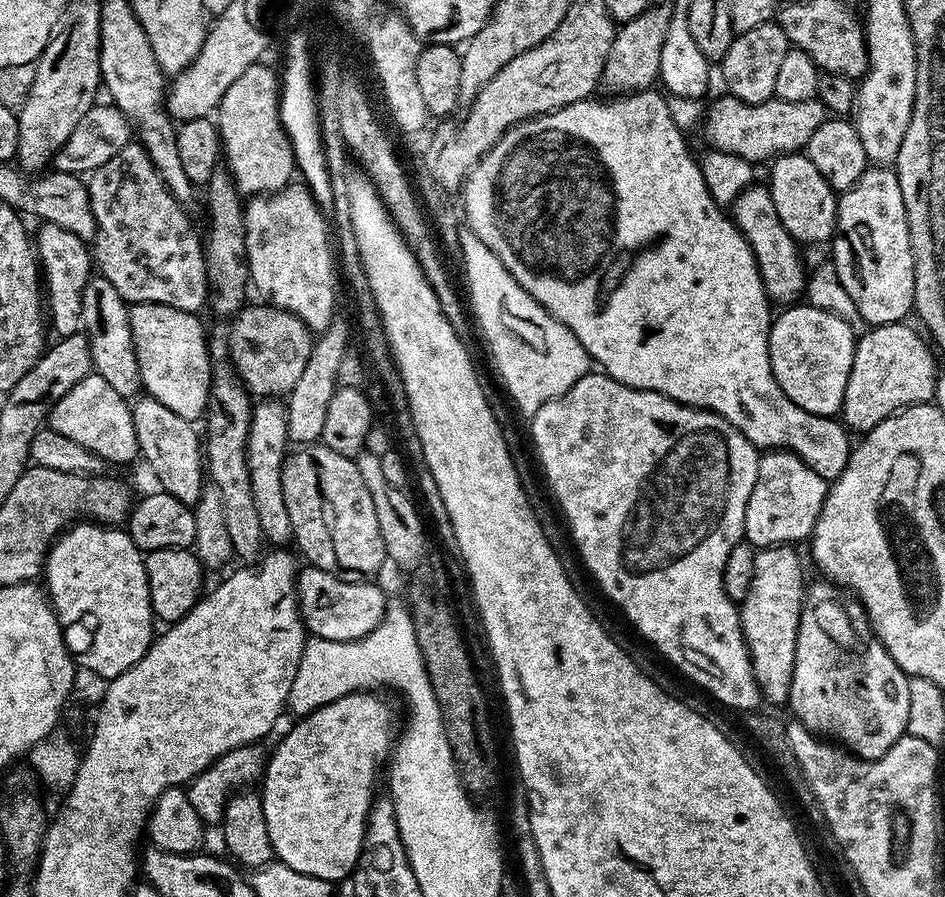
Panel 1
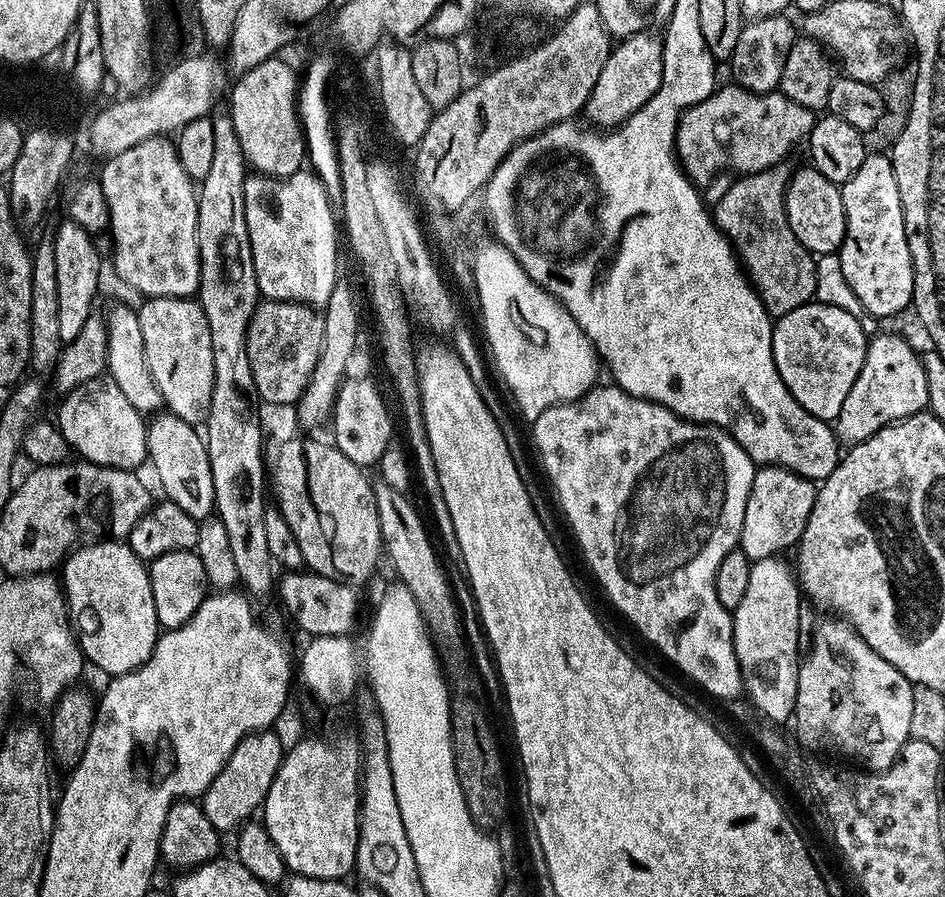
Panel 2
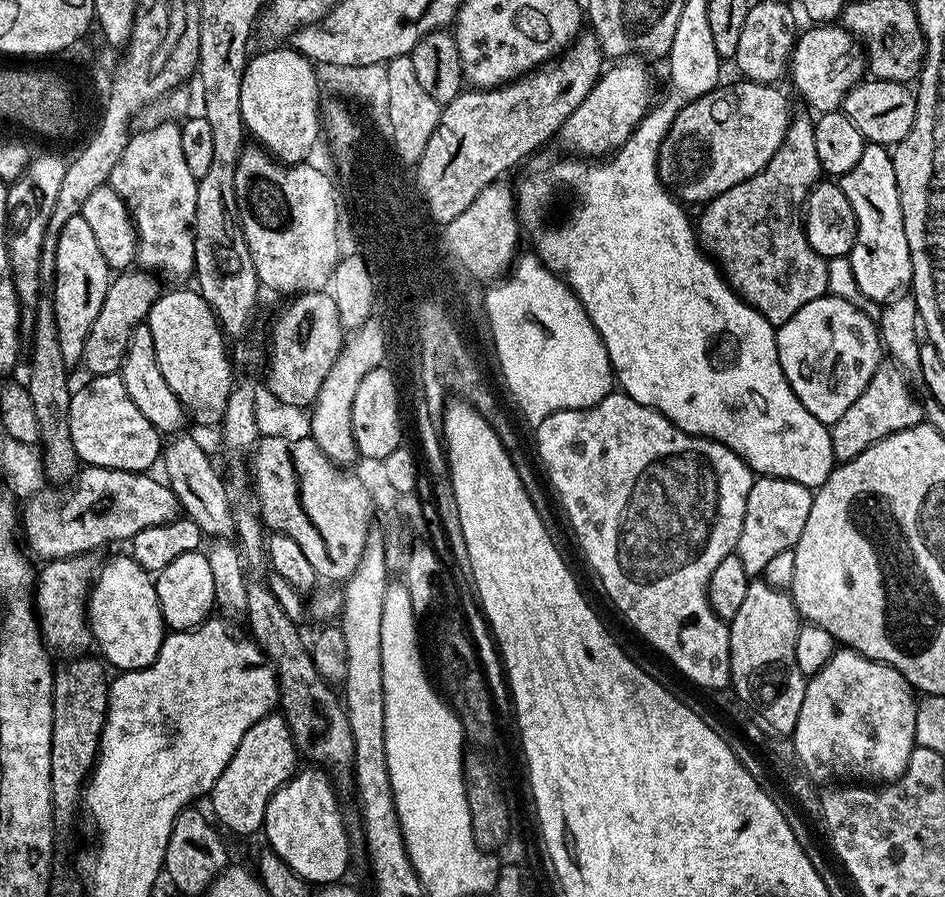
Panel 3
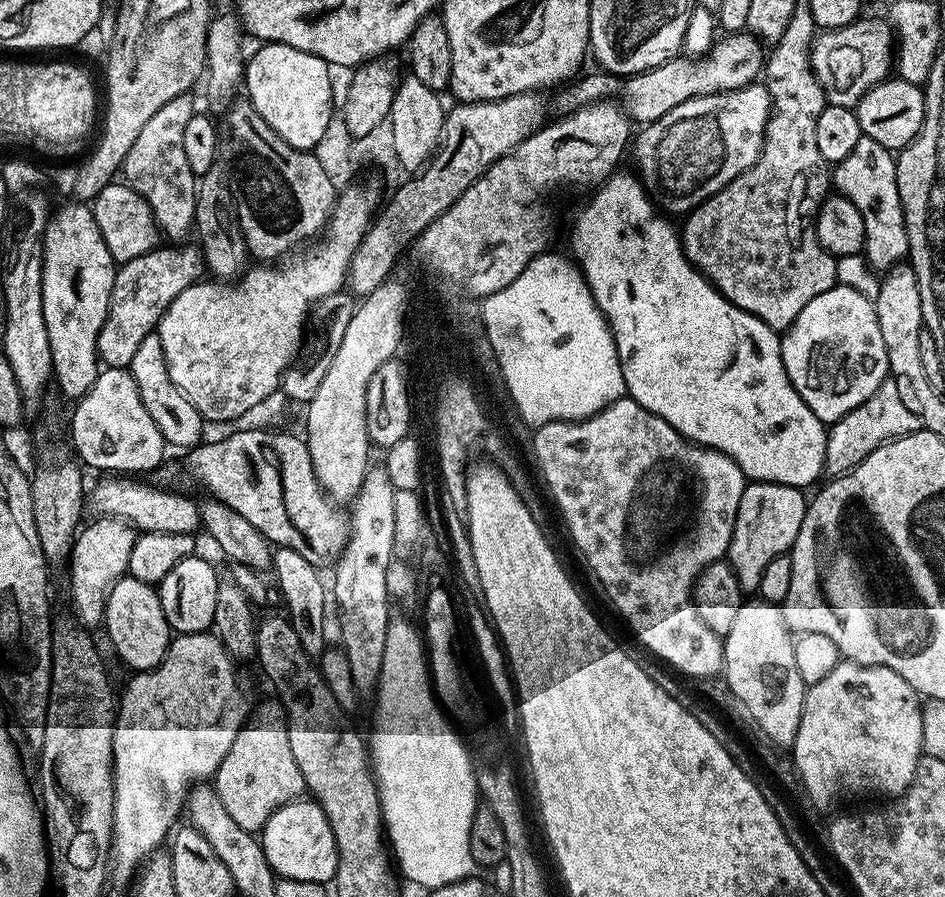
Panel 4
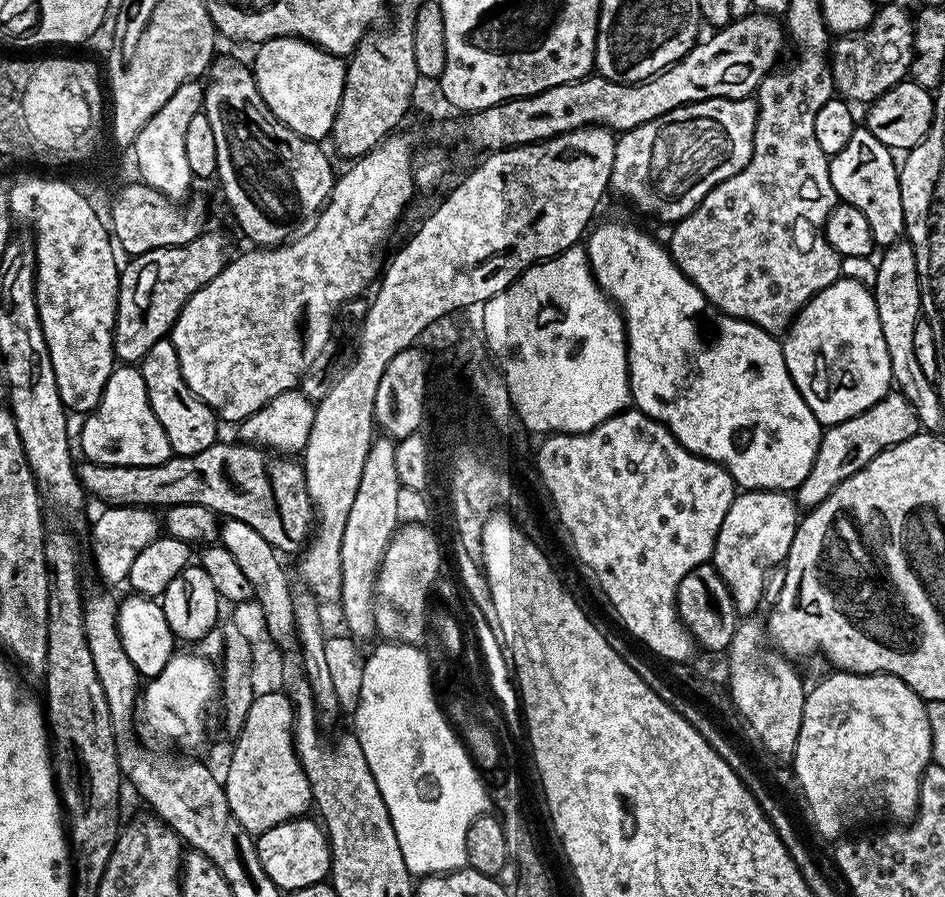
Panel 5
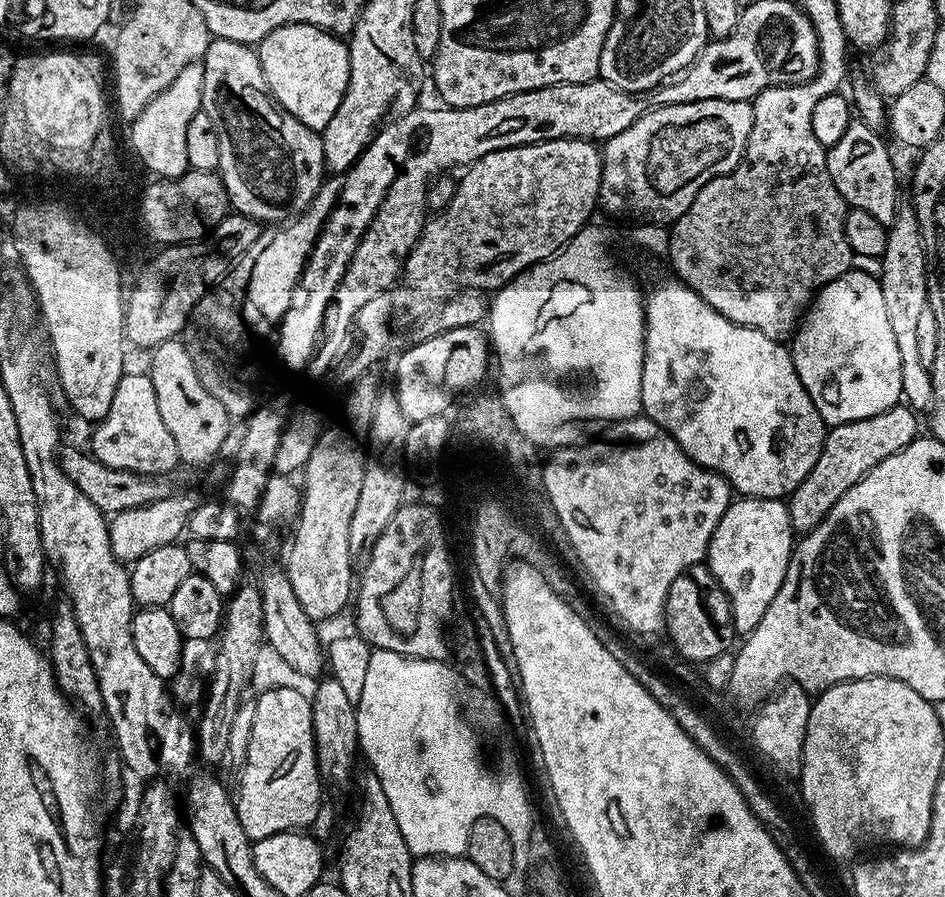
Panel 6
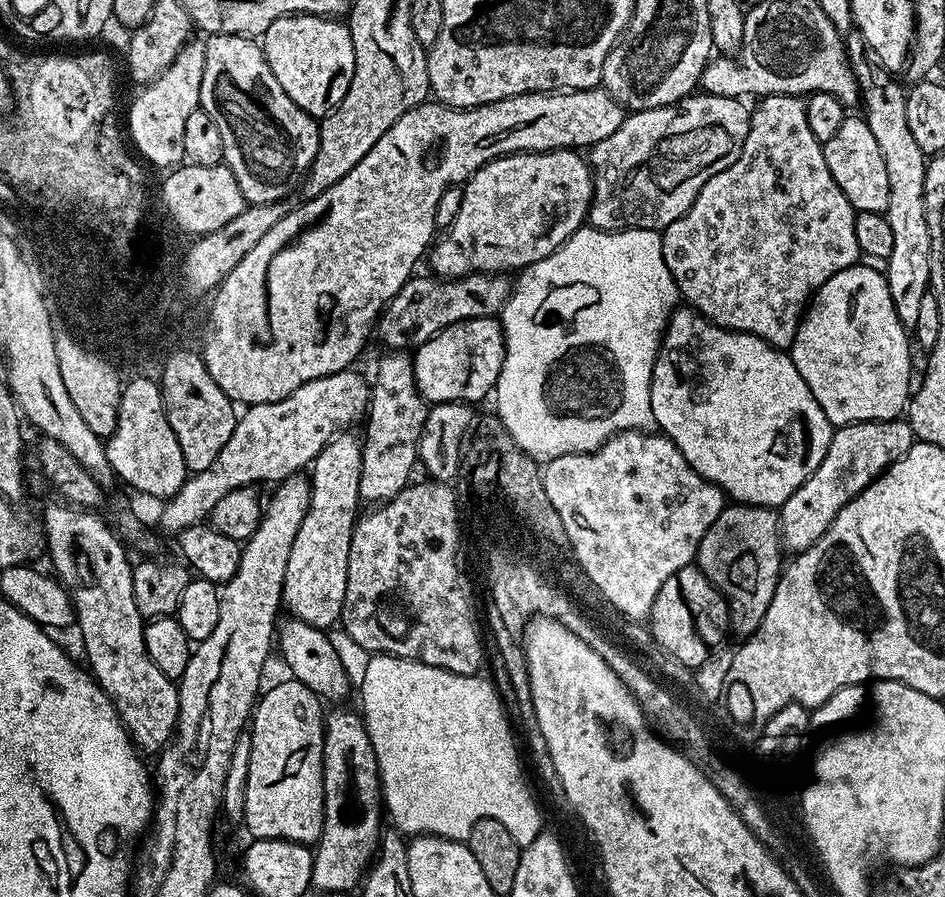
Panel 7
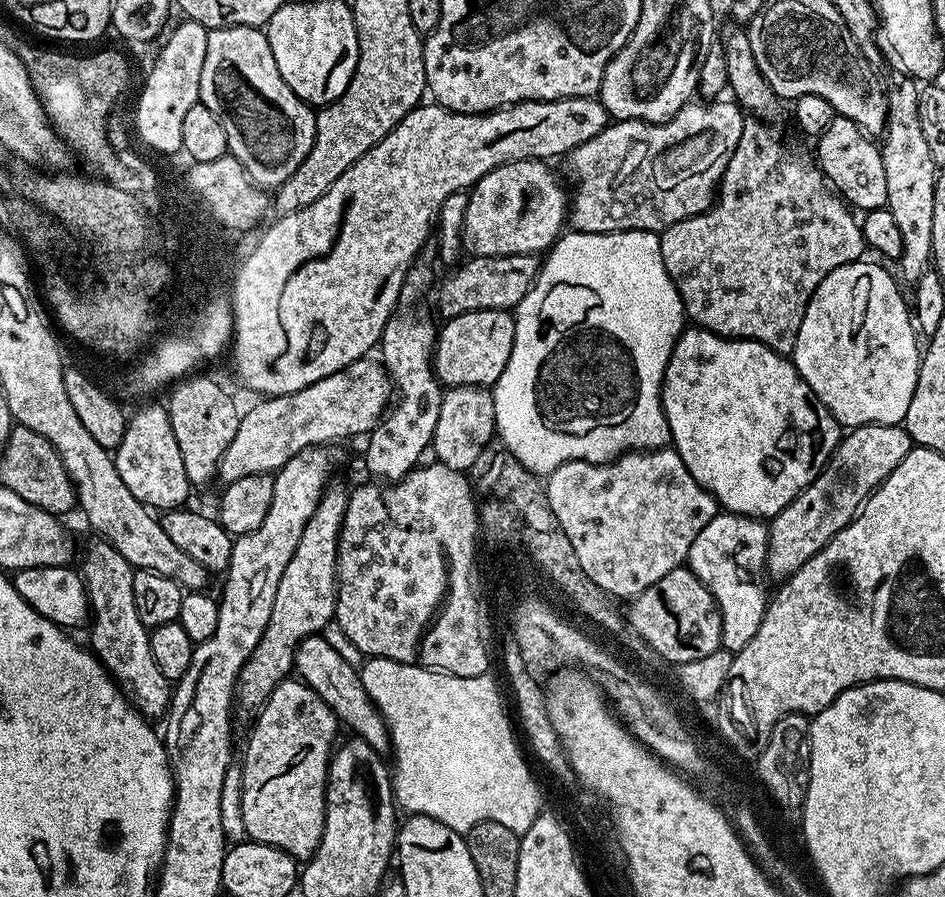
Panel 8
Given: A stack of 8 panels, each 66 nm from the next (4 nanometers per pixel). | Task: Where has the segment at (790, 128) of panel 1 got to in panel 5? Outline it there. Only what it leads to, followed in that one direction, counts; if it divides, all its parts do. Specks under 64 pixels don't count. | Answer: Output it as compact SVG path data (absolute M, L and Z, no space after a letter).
M710 98L684 104L681 108L662 114L662 118L654 118L634 130L619 133L614 150L614 168L610 174L611 191L629 200L638 211L657 216L657 221L678 221L690 214L698 202L702 202L702 198L706 198L706 194L718 186L718 182L726 182L726 178L738 174L738 170L750 162L757 118L755 99Z

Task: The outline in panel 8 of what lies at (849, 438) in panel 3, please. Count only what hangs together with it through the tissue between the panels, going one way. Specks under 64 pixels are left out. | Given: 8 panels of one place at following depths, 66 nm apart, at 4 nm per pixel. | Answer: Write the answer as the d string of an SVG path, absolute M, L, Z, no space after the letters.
M864 424L841 435L828 464L786 506L777 516L771 517L768 524L768 570L767 575L783 582L795 574L818 550L822 550L856 517L861 504L871 496L872 491L883 482L906 458L913 447L910 434L899 424Z

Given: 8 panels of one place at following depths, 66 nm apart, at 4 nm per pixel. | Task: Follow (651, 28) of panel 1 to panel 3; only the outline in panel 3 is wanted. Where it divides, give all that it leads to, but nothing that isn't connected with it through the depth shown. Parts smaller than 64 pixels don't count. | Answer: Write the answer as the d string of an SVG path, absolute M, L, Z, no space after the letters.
M626 56L613 63L612 69L601 71L599 80L590 94L586 94L582 106L578 106L578 110L574 110L574 114L570 114L560 127L558 141L565 153L580 158L604 158L624 145L653 103L652 76L644 64L647 63L643 59Z

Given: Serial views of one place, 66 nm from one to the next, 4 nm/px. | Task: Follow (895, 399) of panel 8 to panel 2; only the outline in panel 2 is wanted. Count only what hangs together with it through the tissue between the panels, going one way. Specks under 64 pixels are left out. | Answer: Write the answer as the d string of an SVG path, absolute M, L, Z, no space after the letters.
M809 302L798 306L773 323L772 353L778 366L778 374L782 374L782 382L786 382L795 400L819 420L832 422L835 421L838 410L842 410L842 402L846 402L846 394L850 394L850 386L854 386L858 370L862 370L870 336L869 333L864 333L864 328L854 313L847 312L836 304L816 303Z

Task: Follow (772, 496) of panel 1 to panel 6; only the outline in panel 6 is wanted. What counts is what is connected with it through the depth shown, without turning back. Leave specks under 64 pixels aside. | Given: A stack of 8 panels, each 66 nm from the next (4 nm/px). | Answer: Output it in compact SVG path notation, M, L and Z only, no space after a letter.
M745 496L731 501L708 543L706 563L732 607L737 633L753 632L786 578L794 529L784 500Z

